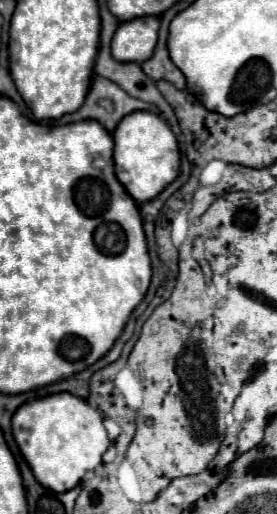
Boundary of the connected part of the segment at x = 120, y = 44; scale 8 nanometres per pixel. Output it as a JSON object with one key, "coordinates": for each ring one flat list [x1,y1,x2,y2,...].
{"coordinates":[[138,17,120,23,112,39,112,55,116,61,144,63,152,57,158,41,160,19,158,17]]}

